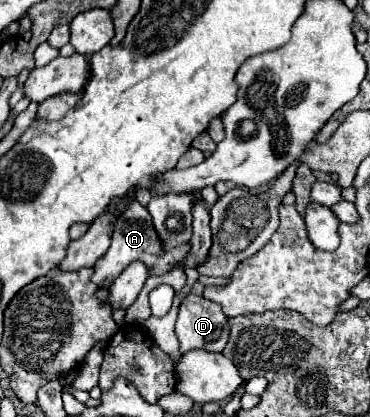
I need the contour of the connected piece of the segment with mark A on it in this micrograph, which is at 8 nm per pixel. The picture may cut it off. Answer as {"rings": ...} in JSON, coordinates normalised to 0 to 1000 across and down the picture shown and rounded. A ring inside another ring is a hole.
{"rings":[[[365,475],[343,480],[343,499],[311,523],[305,537],[305,561],[300,561],[300,590],[295,600],[257,628],[257,657],[246,662],[246,671],[268,676],[273,686],[300,681],[332,647],[343,633],[354,633],[359,624],[381,624],[386,633],[397,633],[397,643],[408,643],[408,657],[441,657],[457,652],[468,643],[473,628],[484,628],[500,609],[511,604],[511,595],[473,595],[462,604],[451,604],[441,595],[441,585],[430,585],[430,566],[408,537],[408,518],[397,508],[392,494],[381,494]]]}

